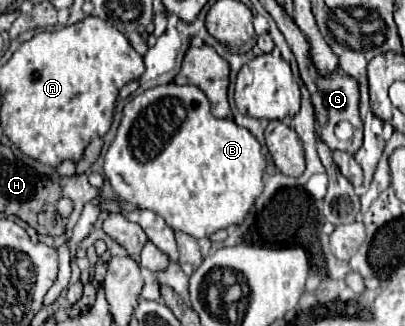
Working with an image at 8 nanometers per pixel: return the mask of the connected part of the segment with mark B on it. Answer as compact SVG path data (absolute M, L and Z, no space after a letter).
M175 82L145 90L125 106L117 136L103 164L105 178L121 200L153 210L173 230L181 230L197 240L243 222L255 198L263 192L263 170L265 156L257 138L231 118L215 118L207 96L197 86L179 86Z

